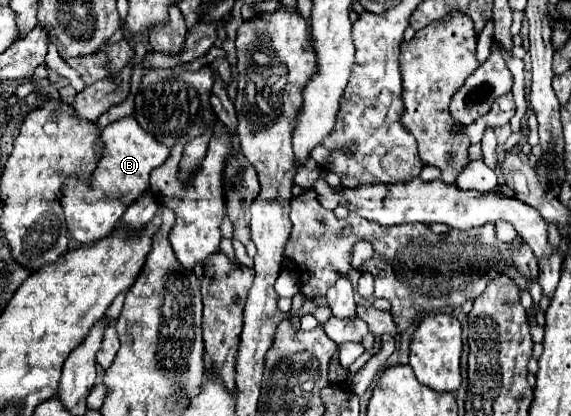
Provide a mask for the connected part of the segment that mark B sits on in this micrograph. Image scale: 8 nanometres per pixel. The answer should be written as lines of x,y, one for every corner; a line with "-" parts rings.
125,116
103,128
101,132
101,158
93,170
91,186
69,180
63,188
63,210
69,234
81,244
93,244
107,238
119,224
123,212
145,192
149,192
151,170
159,168
167,158
169,150
153,134
143,130
135,116

